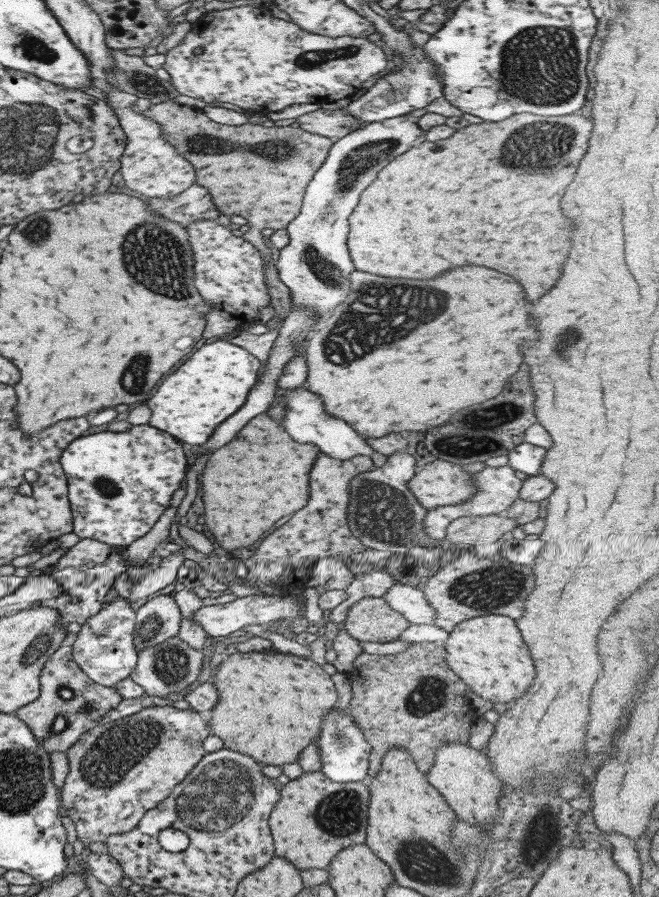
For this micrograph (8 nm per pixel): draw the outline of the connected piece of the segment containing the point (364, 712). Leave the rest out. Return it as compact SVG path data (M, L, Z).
M409 642L407 648L399 654L387 656L370 655L361 652L357 659L351 662L351 668L344 671L344 676L350 681L352 697L347 708L347 714L355 722L355 726L363 732L363 736L371 750L368 758L366 781L373 778L379 770L381 758L389 748L403 748L411 754L419 772L427 772L433 764L435 750L447 742L467 744L469 720L475 718L474 709L467 704L465 684L445 663L443 645L439 642Z

